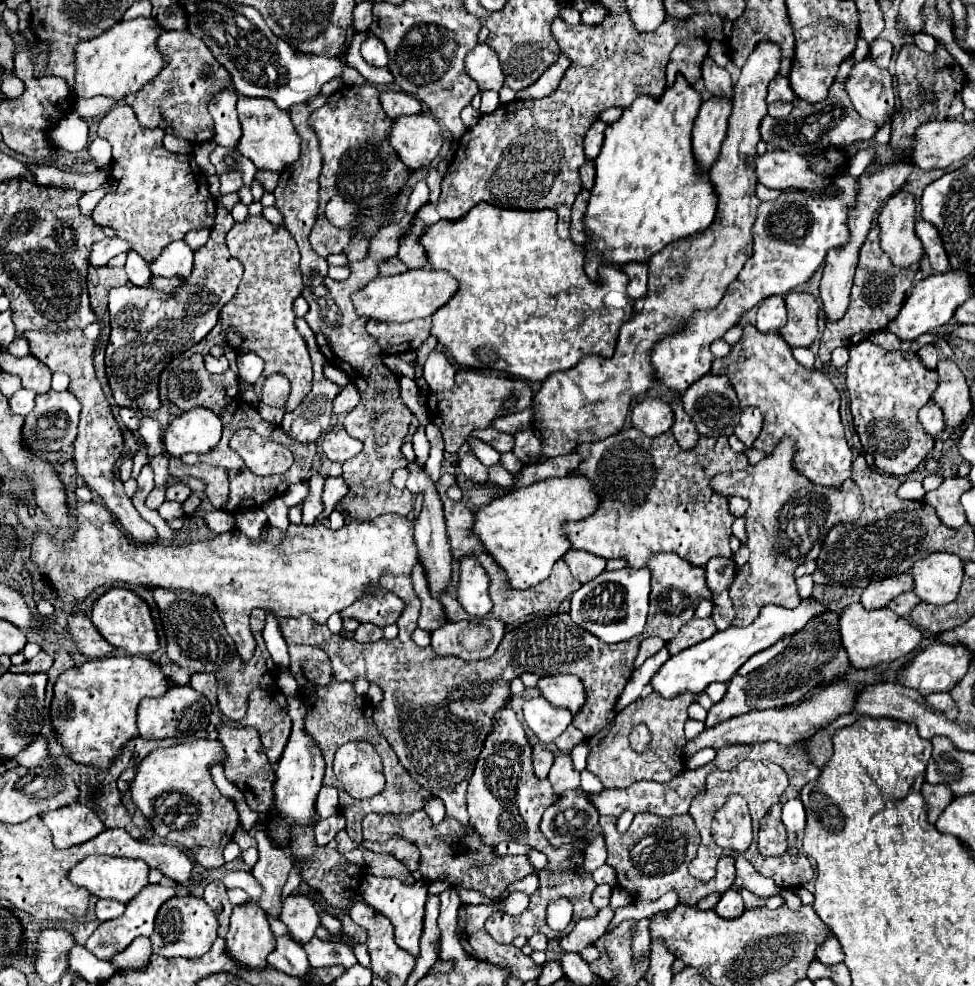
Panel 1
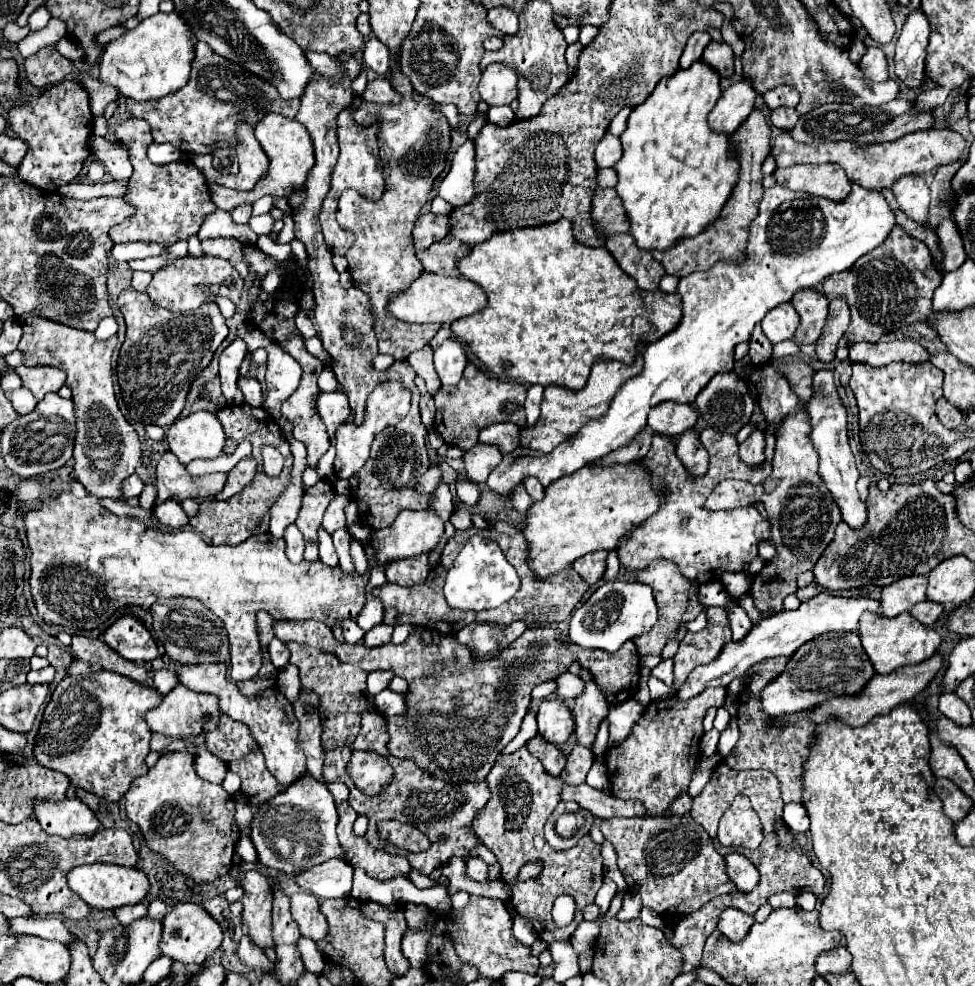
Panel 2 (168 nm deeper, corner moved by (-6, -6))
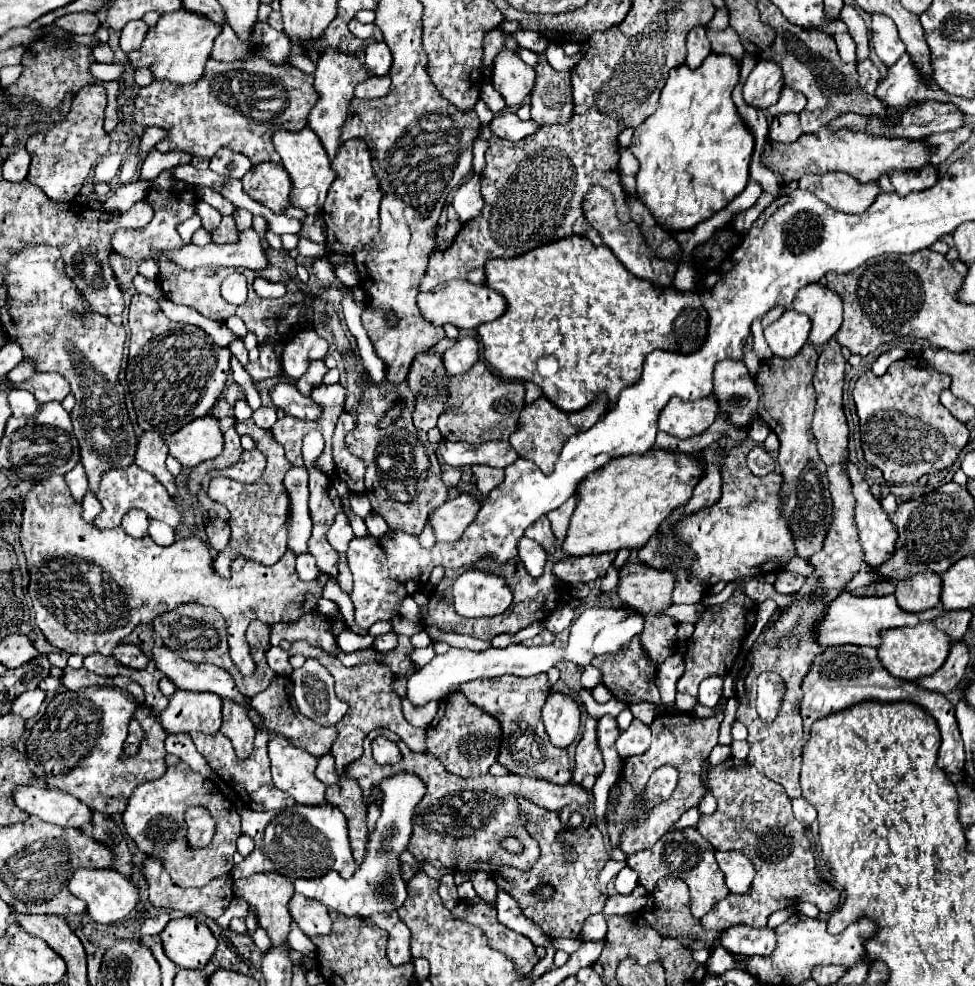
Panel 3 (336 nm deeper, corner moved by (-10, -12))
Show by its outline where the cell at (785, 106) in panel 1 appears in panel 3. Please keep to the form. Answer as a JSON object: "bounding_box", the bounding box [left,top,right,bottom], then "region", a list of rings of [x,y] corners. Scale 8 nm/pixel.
{"bounding_box":[769,114,801,142],"region":[[[779,114],[771,120],[769,138],[775,142],[795,142],[801,136],[801,124],[797,114]]]}

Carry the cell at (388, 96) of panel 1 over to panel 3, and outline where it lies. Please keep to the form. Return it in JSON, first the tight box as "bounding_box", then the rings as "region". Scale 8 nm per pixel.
{"bounding_box":[355,74,391,98],"region":[[[369,74],[367,80],[363,80],[363,82],[359,82],[355,86],[355,96],[357,98],[381,98],[381,96],[387,96],[389,86],[391,86],[389,76],[381,78],[381,76]]]}

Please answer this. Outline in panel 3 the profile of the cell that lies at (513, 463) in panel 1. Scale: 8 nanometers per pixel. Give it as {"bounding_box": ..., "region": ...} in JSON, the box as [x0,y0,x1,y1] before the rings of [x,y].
{"bounding_box":[547,496,577,544],"region":[[[571,496],[571,500],[567,500],[563,506],[547,514],[547,518],[551,520],[553,536],[559,540],[559,544],[563,544],[563,536],[567,534],[567,522],[571,518],[571,512],[575,510],[575,504],[577,504],[577,496]]]}

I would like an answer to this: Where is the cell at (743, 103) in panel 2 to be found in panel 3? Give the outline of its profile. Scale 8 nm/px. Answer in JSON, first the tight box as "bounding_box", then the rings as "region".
{"bounding_box":[743,60,783,108],"region":[[[757,60],[743,84],[743,98],[755,108],[769,108],[783,90],[783,72],[773,60]]]}

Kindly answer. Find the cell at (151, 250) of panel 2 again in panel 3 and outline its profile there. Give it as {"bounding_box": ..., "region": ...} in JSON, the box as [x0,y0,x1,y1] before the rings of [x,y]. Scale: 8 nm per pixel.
{"bounding_box":[153,228,269,270],"region":[[[253,228],[241,232],[239,242],[235,244],[215,244],[215,242],[209,242],[205,246],[187,244],[181,250],[163,252],[153,258],[155,260],[169,258],[187,270],[193,270],[199,266],[205,266],[205,268],[221,268],[221,266],[239,268],[241,266],[249,270],[263,270],[269,266],[269,250],[261,244],[261,238]]]}

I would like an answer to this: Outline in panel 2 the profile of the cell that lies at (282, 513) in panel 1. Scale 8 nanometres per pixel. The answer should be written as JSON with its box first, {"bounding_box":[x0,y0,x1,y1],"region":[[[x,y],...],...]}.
{"bounding_box":[285,524,305,564],"region":[[[295,524],[287,526],[285,542],[287,542],[287,558],[295,564],[301,562],[303,560],[303,550],[305,550],[305,540],[303,540],[303,534],[299,534],[299,528]]]}

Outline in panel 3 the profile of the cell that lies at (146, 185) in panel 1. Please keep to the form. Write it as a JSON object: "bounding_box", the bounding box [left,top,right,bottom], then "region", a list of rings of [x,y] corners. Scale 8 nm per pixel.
{"bounding_box":[111,170,197,262],"region":[[[165,170],[153,180],[151,190],[147,194],[147,200],[155,208],[153,220],[145,228],[137,228],[137,230],[123,230],[121,228],[111,238],[113,250],[123,254],[125,258],[135,260],[135,262],[143,262],[143,260],[147,260],[147,258],[151,258],[159,252],[167,252],[167,250],[175,250],[175,248],[183,246],[183,240],[177,232],[177,224],[181,224],[183,220],[193,216],[193,210],[195,210],[195,204],[197,204],[197,192],[195,192],[193,186],[187,186],[187,184],[183,184],[183,188],[175,186],[171,170]]]}

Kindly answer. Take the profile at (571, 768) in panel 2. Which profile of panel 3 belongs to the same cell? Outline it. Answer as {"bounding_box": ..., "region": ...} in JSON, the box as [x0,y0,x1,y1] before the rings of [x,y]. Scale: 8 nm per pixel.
{"bounding_box":[573,716,605,784],"region":[[[587,716],[585,732],[583,732],[581,742],[577,744],[577,754],[575,754],[575,762],[577,762],[575,772],[573,772],[573,782],[575,784],[579,784],[585,774],[599,776],[603,772],[603,768],[605,768],[603,754],[599,752],[599,746],[597,746],[595,724],[597,724],[597,718]]]}

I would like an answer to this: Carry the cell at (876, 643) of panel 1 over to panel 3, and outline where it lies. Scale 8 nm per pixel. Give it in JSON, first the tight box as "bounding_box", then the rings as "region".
{"bounding_box":[879,622,951,680],"region":[[[925,622],[911,628],[905,626],[905,628],[885,630],[881,634],[879,660],[895,678],[919,680],[923,676],[931,676],[933,672],[937,672],[947,660],[949,650],[951,650],[951,638],[943,630],[939,630],[933,622]]]}

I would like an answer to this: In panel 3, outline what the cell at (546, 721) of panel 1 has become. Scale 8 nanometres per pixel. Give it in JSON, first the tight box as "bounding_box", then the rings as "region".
{"bounding_box":[543,694,579,748],"region":[[[549,694],[543,706],[543,724],[551,744],[567,748],[579,734],[579,704],[567,694]]]}

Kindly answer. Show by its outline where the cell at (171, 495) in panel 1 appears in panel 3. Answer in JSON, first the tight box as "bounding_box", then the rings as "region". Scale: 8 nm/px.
{"bounding_box":[205,518,229,552],"region":[[[215,518],[215,520],[211,520],[211,526],[207,526],[205,530],[207,530],[207,536],[209,536],[209,544],[217,552],[221,552],[229,542],[229,524],[223,522],[221,518]]]}

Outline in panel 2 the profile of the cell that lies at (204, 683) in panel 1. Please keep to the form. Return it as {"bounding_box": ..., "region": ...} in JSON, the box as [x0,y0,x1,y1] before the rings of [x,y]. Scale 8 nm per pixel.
{"bounding_box":[179,664,305,786],"region":[[[197,664],[197,666],[181,666],[179,682],[193,692],[215,694],[221,700],[221,712],[249,726],[255,736],[259,748],[265,754],[267,768],[277,778],[281,786],[289,786],[301,774],[305,774],[305,754],[297,746],[297,718],[293,714],[293,706],[285,700],[285,696],[277,688],[267,688],[261,696],[243,696],[239,688],[229,680],[225,664]]]}

